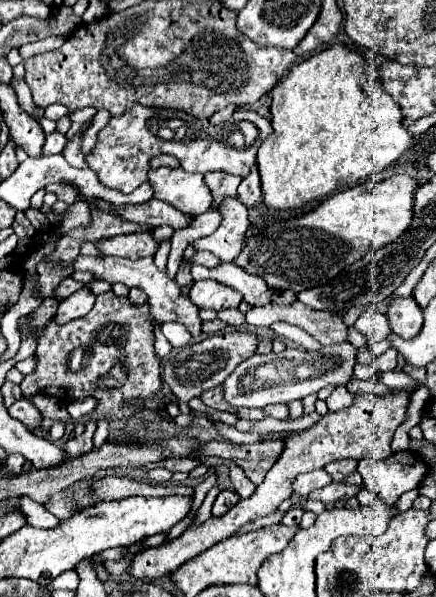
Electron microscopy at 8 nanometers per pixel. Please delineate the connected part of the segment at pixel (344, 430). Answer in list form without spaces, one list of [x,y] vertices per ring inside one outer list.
[[[395,389],[393,395],[379,397],[379,395],[355,395],[355,401],[351,407],[335,413],[327,413],[323,419],[319,419],[315,425],[309,429],[291,435],[285,439],[285,449],[283,455],[275,461],[271,471],[267,471],[265,481],[255,489],[255,493],[249,499],[239,499],[237,505],[233,505],[225,515],[221,517],[209,517],[207,521],[199,525],[191,525],[183,535],[177,539],[165,541],[159,547],[147,547],[139,553],[135,553],[129,575],[133,579],[159,579],[167,573],[173,573],[179,565],[185,561],[197,557],[211,545],[231,537],[239,527],[243,527],[249,521],[255,521],[257,517],[275,513],[279,503],[283,499],[291,497],[291,485],[299,473],[313,471],[313,469],[323,469],[327,463],[337,461],[337,459],[363,459],[363,457],[373,457],[373,459],[385,459],[391,457],[391,439],[395,429],[405,421],[407,407],[409,407],[411,393],[407,389]]]

